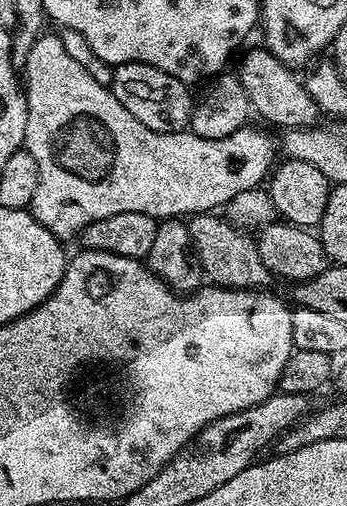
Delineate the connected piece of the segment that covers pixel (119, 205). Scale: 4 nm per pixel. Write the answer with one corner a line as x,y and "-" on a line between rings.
45,32
32,44
26,55
26,63
22,66
22,77
26,82
23,86
24,97
28,101
23,148
28,149
30,155
34,155
34,160
38,162
38,191
34,191
30,212
34,219
38,219
38,223
42,223
42,227
46,227
46,231
50,231
62,243
68,243
71,237
72,240
79,238
80,232
90,223
98,219
110,219
110,215
122,215
126,211
138,211
138,215
150,215
157,219
188,219
198,213
219,210
219,205
220,208
227,206
228,201
234,199
234,195
242,195
242,191
257,188
261,184
260,180
264,176
264,180
269,176
274,165
272,156
278,153
277,146
275,144
272,146
271,139
262,130
250,129
251,127
234,130
225,138
204,139
191,131
163,133
146,127
146,123
138,123
138,119
134,119
134,115
130,115
130,111
126,111
126,107
118,103
109,86
98,83
98,79
94,79
94,75
90,75
90,71
86,71
82,63
77,63
76,60
70,59
70,55
66,55
66,47
62,47
60,38
55,32

